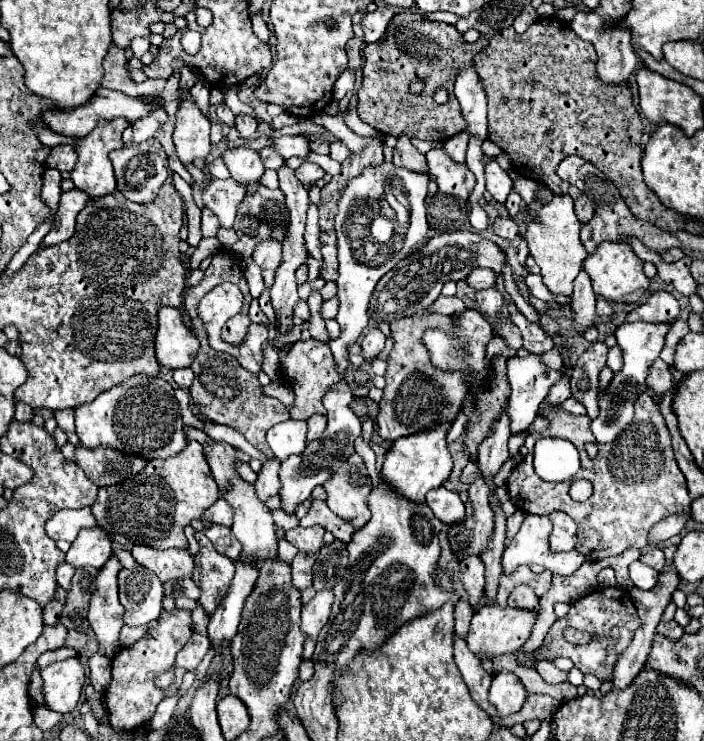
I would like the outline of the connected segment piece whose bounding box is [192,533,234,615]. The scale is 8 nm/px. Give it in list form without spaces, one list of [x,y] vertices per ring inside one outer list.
[[[196,533],[194,537],[200,543],[200,551],[194,557],[196,569],[192,579],[202,589],[198,605],[202,605],[202,609],[208,615],[212,615],[218,609],[224,595],[228,595],[234,575],[234,561],[218,553],[204,533]]]

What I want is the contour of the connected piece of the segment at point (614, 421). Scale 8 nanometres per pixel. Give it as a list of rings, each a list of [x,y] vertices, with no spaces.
[[[624,323],[616,329],[616,341],[624,353],[624,365],[622,371],[614,373],[610,385],[600,393],[598,405],[600,413],[592,421],[592,433],[598,443],[612,443],[624,427],[634,419],[634,403],[640,393],[646,391],[646,377],[652,363],[660,357],[660,351],[664,347],[664,335],[668,333],[668,323]]]

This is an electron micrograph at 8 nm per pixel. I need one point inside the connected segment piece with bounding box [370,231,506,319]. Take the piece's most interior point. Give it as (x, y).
(415, 284)

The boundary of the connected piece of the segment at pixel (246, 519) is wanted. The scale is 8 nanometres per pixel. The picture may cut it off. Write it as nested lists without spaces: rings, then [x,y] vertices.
[[[232,481],[230,489],[226,491],[224,499],[234,507],[234,523],[232,523],[232,533],[234,537],[242,543],[242,553],[240,561],[262,569],[262,563],[266,561],[278,561],[278,539],[276,539],[276,523],[272,519],[272,513],[268,507],[258,501],[254,487],[246,481]]]

